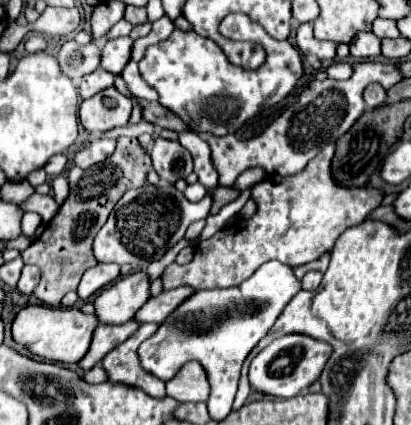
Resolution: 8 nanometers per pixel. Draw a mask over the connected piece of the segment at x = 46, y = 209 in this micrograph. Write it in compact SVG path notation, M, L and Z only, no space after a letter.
M31 194L25 202L19 204L19 208L21 208L21 212L37 212L43 218L43 222L49 222L59 210L59 206L51 194L45 194L45 196L43 194Z

